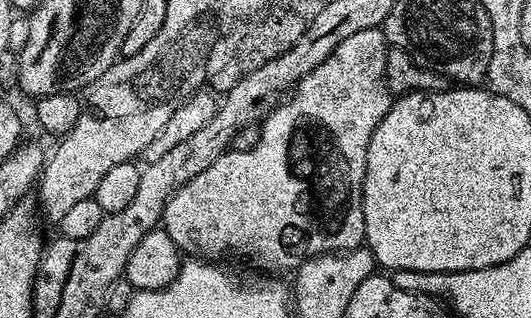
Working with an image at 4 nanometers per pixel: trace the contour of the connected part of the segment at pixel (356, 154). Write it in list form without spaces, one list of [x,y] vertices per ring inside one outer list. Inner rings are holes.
[[[373,27],[340,41],[334,52],[299,80],[288,97],[261,120],[254,147],[247,151],[227,150],[170,198],[161,226],[179,252],[202,261],[222,261],[218,259],[227,255],[230,259],[247,259],[252,266],[266,271],[289,272],[317,255],[345,253],[363,246],[366,230],[362,186],[368,145],[392,102],[384,73],[388,46],[384,32]]]

